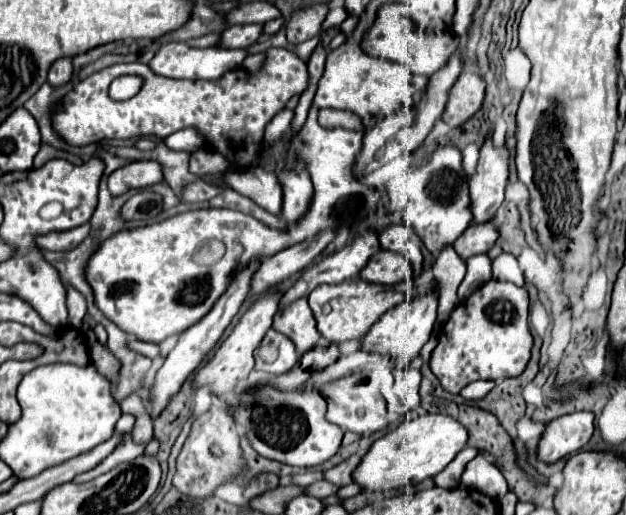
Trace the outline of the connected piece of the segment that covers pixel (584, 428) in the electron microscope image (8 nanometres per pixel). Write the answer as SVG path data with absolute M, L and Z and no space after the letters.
M593 412L565 414L549 422L539 442L539 458L543 462L557 462L559 458L581 450L595 432L593 422L595 422Z

